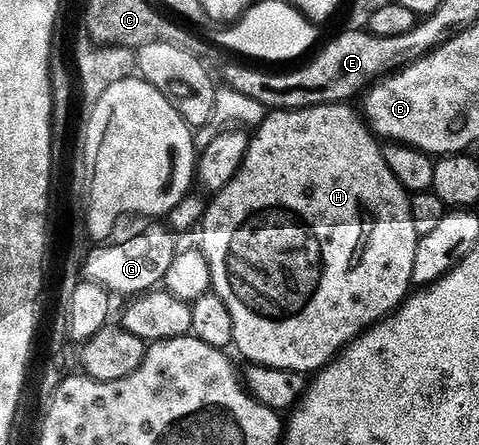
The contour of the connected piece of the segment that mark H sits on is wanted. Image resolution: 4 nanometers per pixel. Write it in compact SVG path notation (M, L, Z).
M338 104L266 113L261 124L256 127L257 135L254 133L249 139L249 151L235 180L216 191L212 195L213 202L211 198L206 205L205 219L199 227L199 249L207 256L207 264L211 268L212 293L217 294L231 311L231 320L235 324L233 346L246 358L246 363L264 366L266 370L290 370L293 374L316 375L360 334L395 313L411 293L418 240L415 224L411 220L411 194L394 176L391 168L387 168L382 143L369 129L366 119L358 111L357 115L351 107L349 104Z

